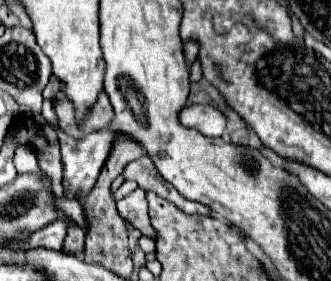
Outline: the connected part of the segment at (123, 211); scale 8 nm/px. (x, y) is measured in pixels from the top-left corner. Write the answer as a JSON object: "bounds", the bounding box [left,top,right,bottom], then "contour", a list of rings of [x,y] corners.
{"bounds":[117,188,155,240],"contour":[[[137,188],[135,192],[131,192],[123,200],[119,200],[117,210],[119,210],[119,214],[121,214],[121,218],[125,222],[129,222],[133,228],[137,228],[143,236],[155,240],[155,230],[153,230],[153,226],[149,222],[149,214],[147,214],[145,192],[141,188]]]}

